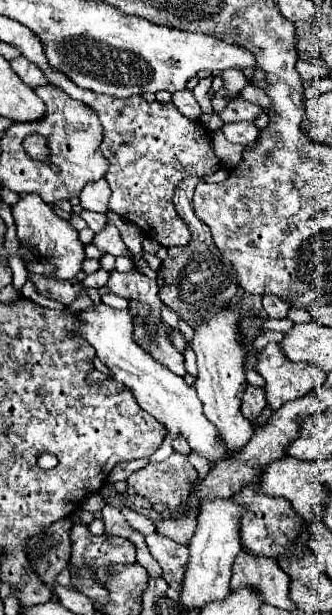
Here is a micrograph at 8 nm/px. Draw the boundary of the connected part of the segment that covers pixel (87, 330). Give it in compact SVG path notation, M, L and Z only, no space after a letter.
M93 302L89 308L79 312L69 336L79 336L91 348L95 348L97 358L111 370L111 378L129 388L137 404L161 424L165 424L167 435L161 446L149 457L149 462L167 459L174 451L172 442L177 436L185 436L191 444L191 450L205 458L209 464L221 462L225 460L225 456L229 456L223 442L217 438L217 428L205 418L195 388L187 386L185 380L173 374L169 368L163 368L163 364L153 360L133 340L133 316L129 310L115 310L103 302Z

